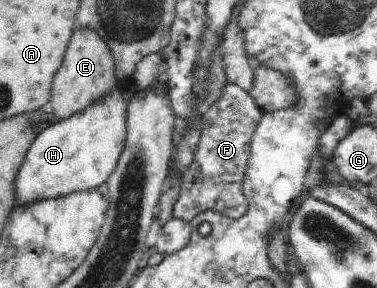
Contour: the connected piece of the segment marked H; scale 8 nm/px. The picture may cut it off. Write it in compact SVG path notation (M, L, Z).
M115 88L108 96L95 101L83 112L66 119L52 118L48 124L40 127L16 178L17 204L54 199L72 192L103 189L105 180L116 170L119 154L124 152L125 120L128 120L128 112L125 112L125 108L128 108L127 100L131 100L131 94Z

